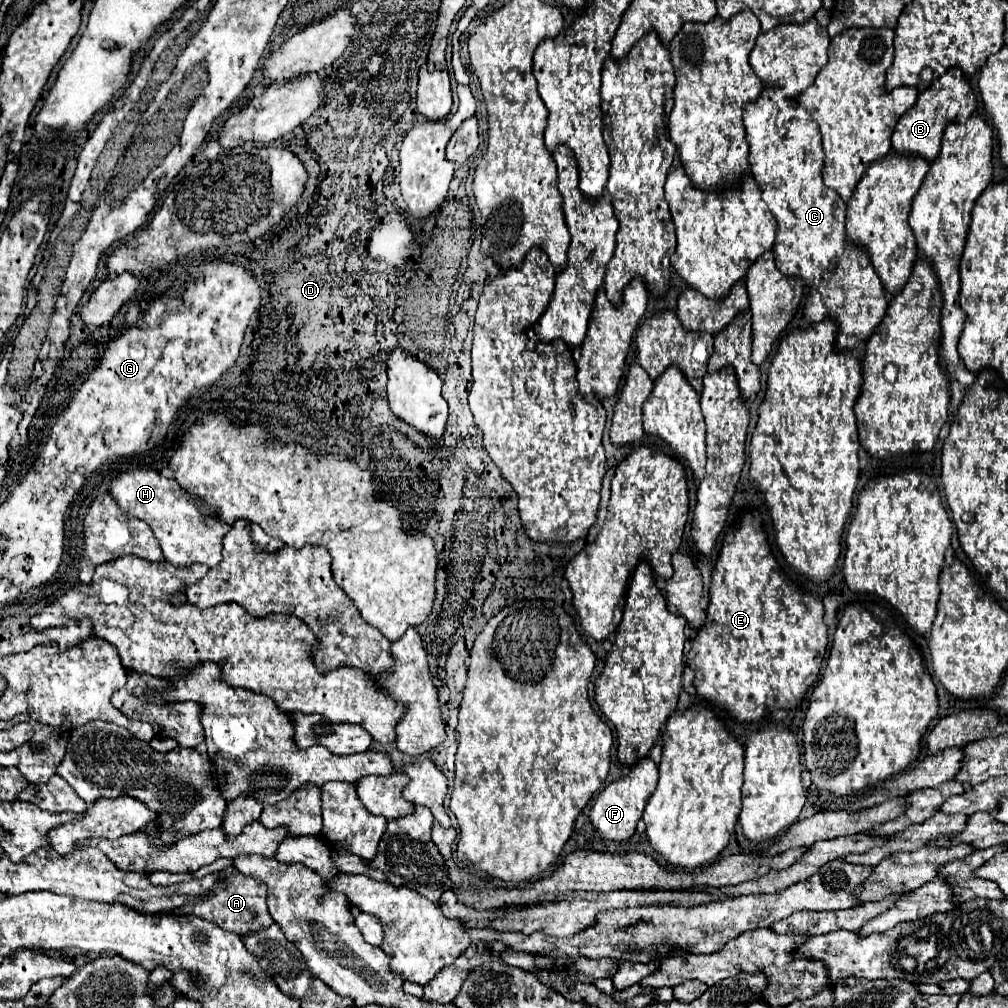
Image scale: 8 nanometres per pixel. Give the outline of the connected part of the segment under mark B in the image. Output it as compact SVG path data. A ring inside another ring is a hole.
M950 68L930 88L920 92L916 104L898 120L892 136L892 148L902 156L920 156L926 162L932 162L940 154L940 142L946 126L958 120L958 114L962 114L962 120L968 120L974 114L974 110L976 110L976 96L968 80L960 72L960 68Z

